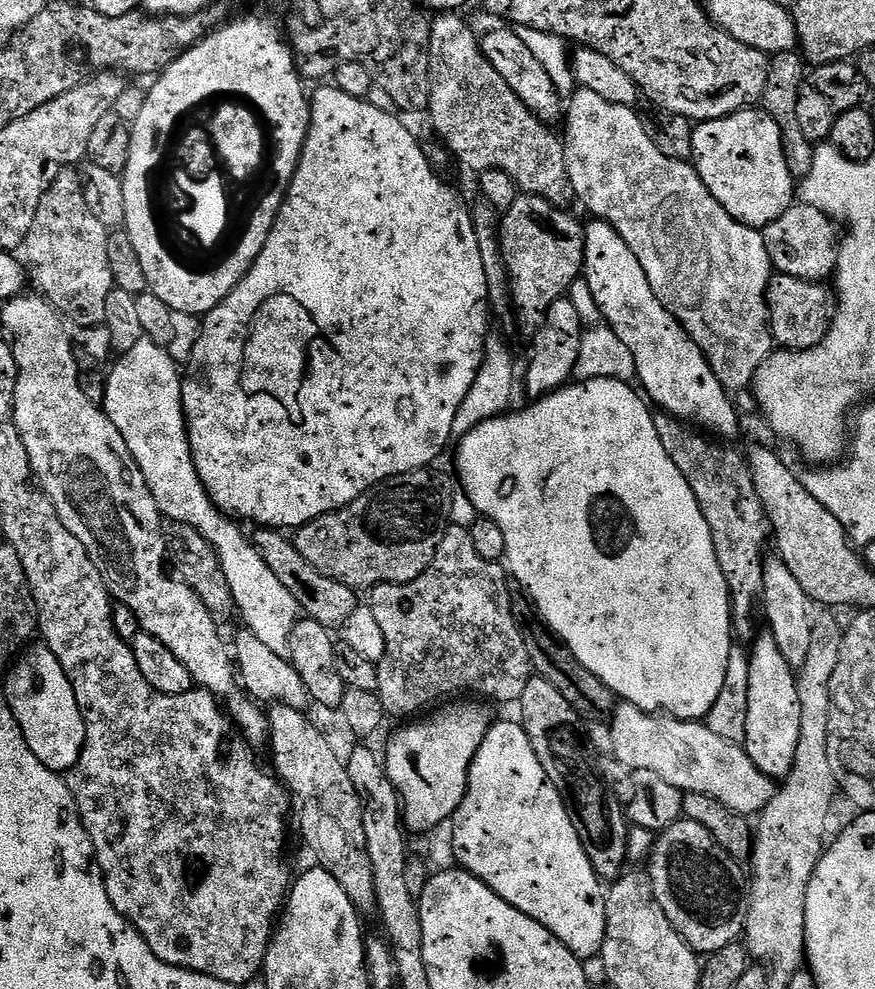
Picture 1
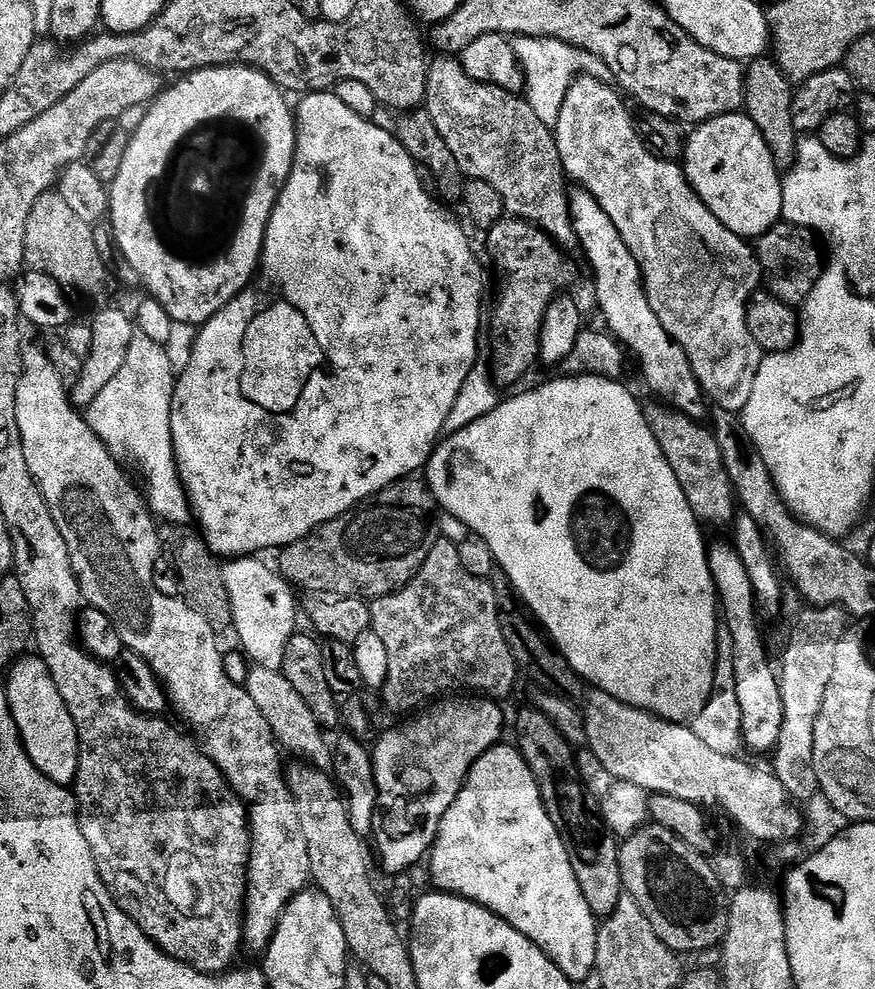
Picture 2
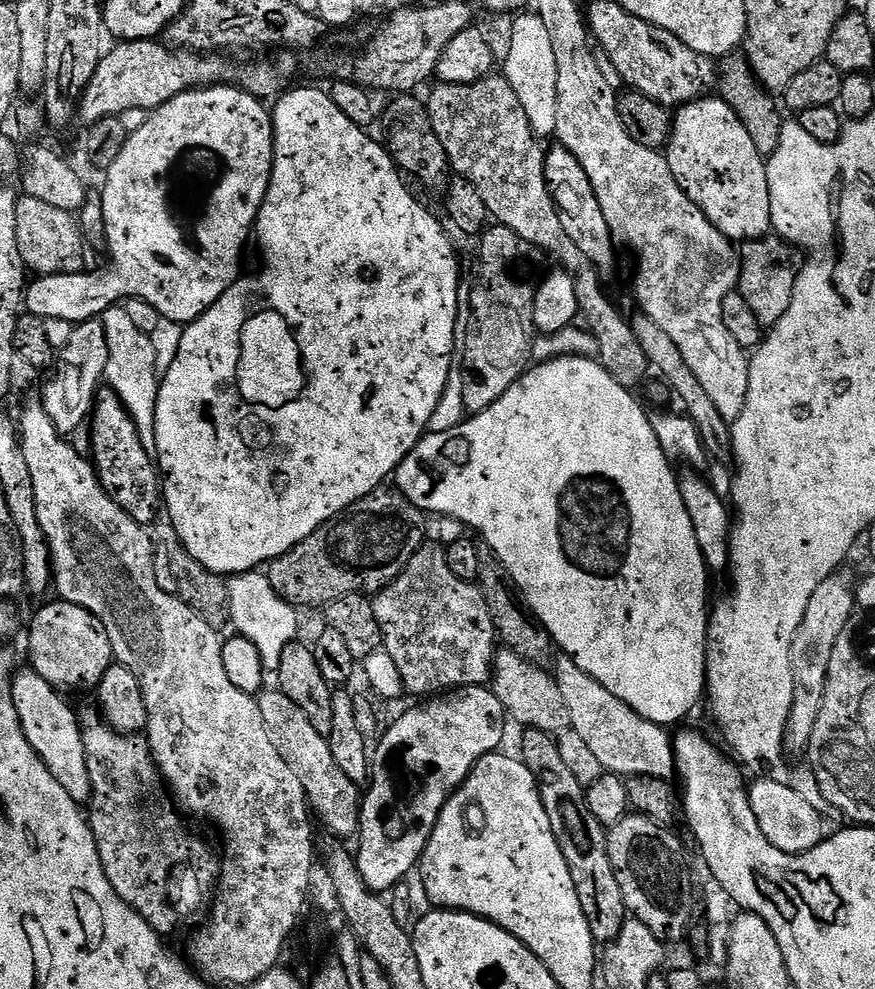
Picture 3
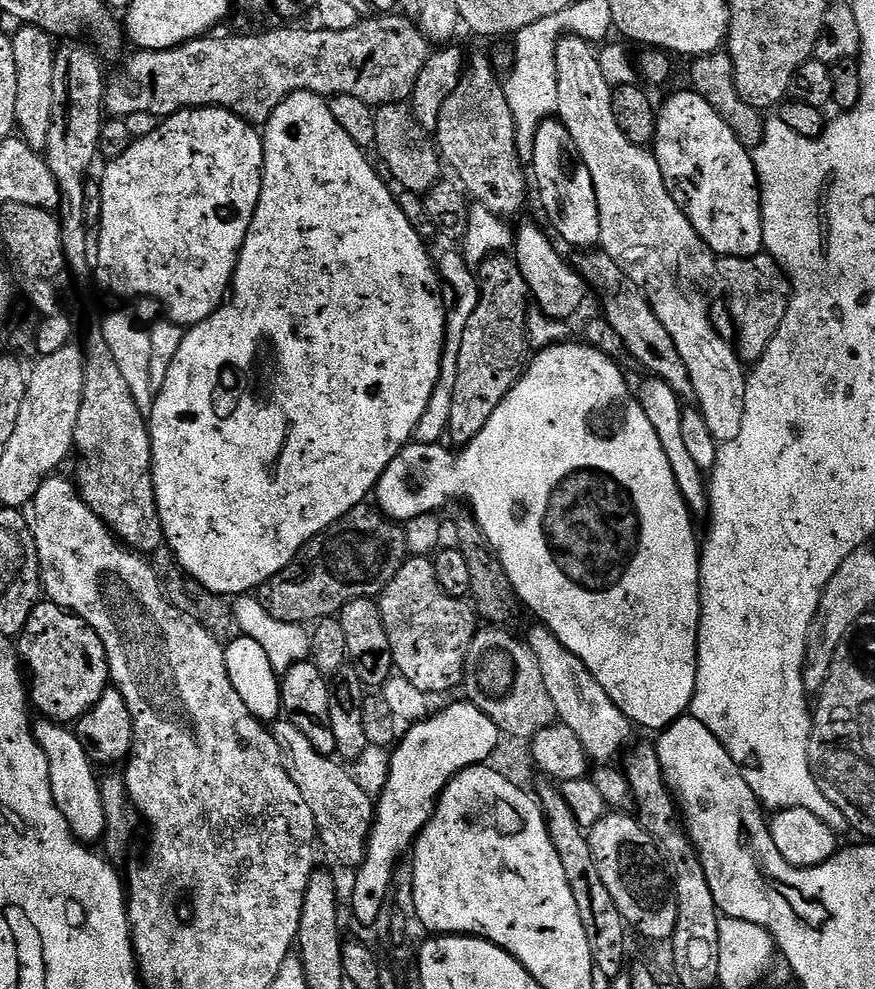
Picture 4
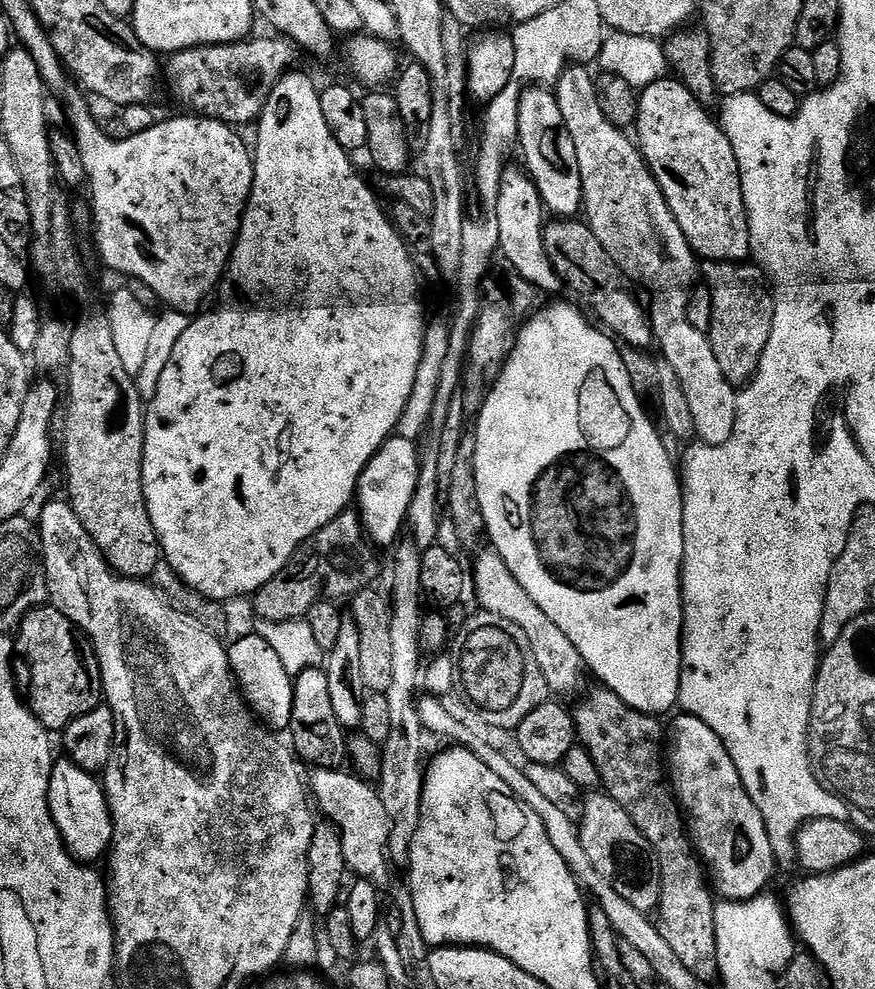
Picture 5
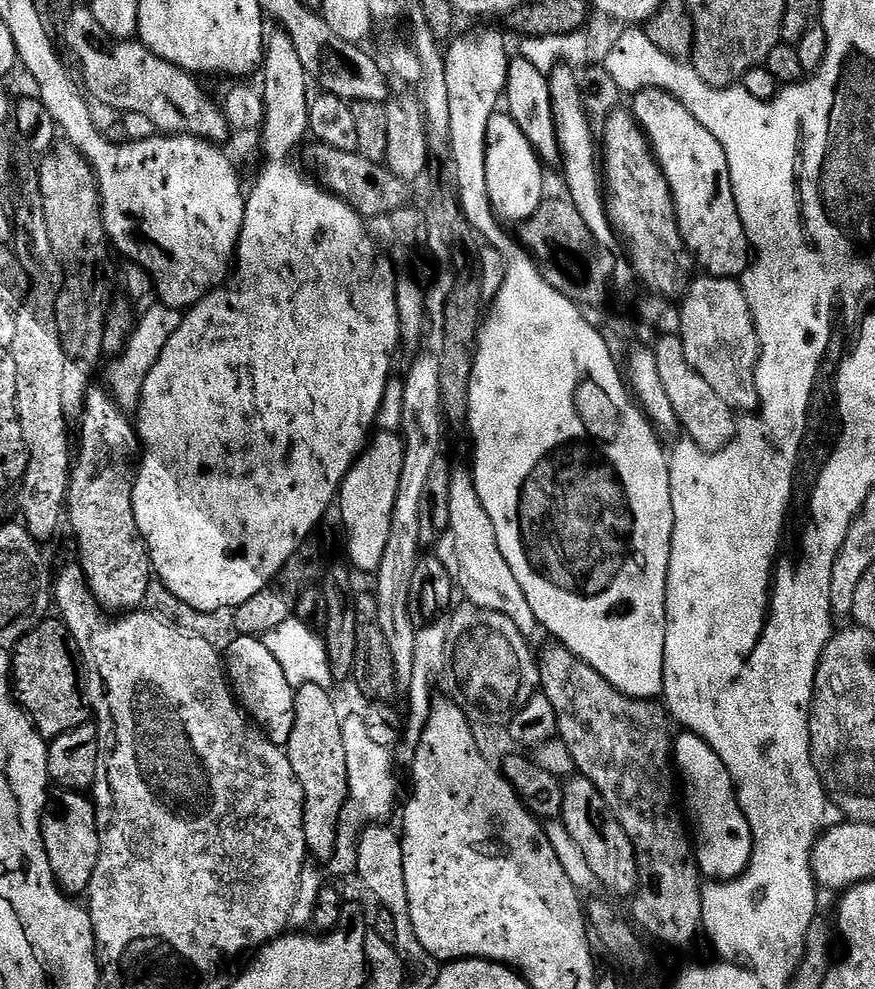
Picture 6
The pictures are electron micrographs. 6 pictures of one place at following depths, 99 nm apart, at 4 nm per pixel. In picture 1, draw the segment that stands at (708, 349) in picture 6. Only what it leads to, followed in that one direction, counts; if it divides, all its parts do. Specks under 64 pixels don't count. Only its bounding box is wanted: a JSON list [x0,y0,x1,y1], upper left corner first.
[767,206,841,284]

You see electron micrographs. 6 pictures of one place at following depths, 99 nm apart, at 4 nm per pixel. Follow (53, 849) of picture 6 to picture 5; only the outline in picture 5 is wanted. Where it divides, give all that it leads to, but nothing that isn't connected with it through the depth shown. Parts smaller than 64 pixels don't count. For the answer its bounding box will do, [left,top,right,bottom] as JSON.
[48,759,112,862]

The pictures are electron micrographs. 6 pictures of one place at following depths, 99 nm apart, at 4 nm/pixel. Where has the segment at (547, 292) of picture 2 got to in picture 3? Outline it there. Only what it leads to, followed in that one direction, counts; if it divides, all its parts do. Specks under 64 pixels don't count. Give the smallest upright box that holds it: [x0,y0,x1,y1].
[462,224,538,414]

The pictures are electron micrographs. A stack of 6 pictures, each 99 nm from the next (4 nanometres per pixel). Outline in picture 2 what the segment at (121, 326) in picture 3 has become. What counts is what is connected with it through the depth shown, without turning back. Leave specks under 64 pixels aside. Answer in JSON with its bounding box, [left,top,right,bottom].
[86,334,193,526]

